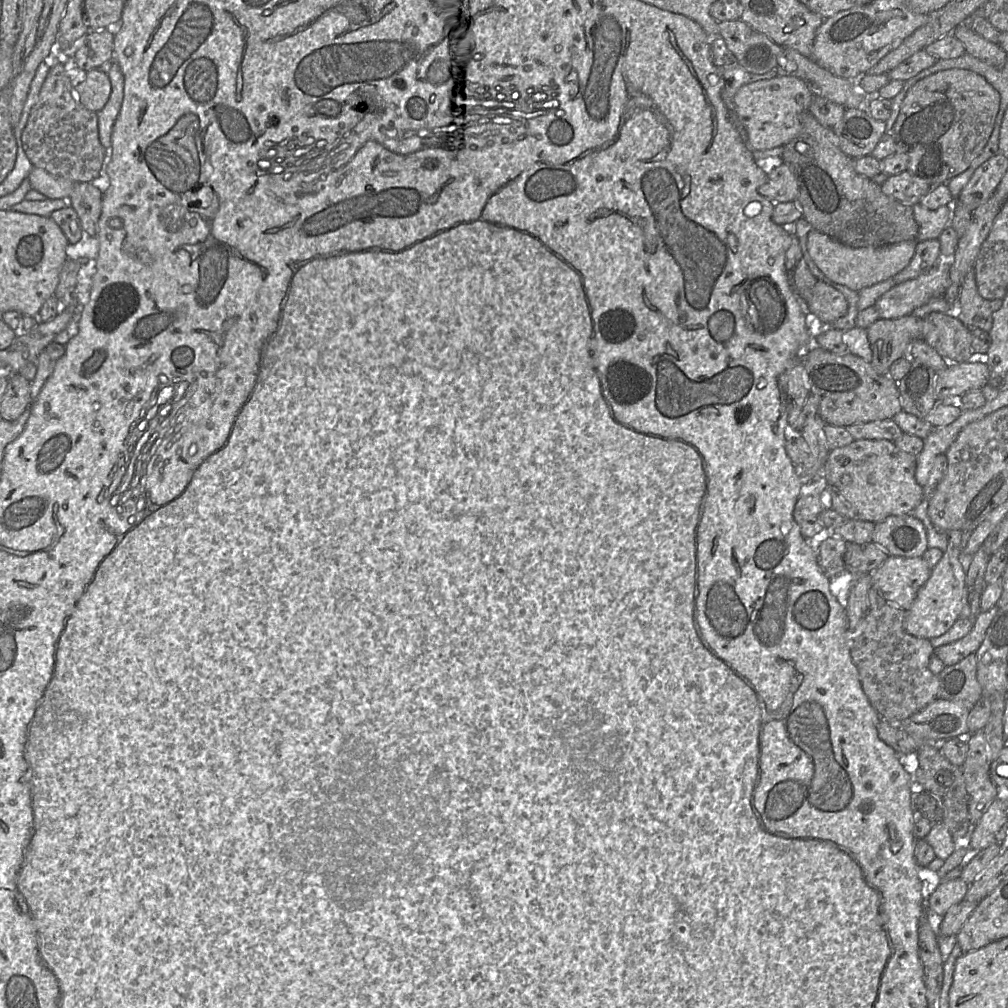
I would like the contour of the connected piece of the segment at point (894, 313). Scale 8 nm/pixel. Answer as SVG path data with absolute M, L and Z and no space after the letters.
M940 259L917 278L895 284L875 303L879 318L896 319L909 314L931 298L943 296L950 285L949 261Z

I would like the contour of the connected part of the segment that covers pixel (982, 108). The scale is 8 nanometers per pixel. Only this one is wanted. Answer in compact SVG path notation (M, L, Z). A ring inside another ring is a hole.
M949 69L937 72L927 76L916 82L907 92L902 104L899 115L894 123L891 135L895 144L895 151L904 154L907 158L907 171L916 177L924 180L930 187L935 188L940 184L947 184L953 177L966 171L971 165L972 161L980 155L985 148L994 128L996 116L1000 108L1000 94L999 92L981 75L969 70L963 69Z

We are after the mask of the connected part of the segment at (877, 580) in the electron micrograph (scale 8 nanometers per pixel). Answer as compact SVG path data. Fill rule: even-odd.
M889 556L872 574L872 585L887 603L907 611L931 570L923 557Z

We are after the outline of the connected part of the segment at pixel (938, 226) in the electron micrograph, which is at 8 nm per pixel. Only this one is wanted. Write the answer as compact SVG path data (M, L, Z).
M920 203L911 207L918 225L917 241L938 239L943 230L950 224L951 204L936 210L929 210Z

